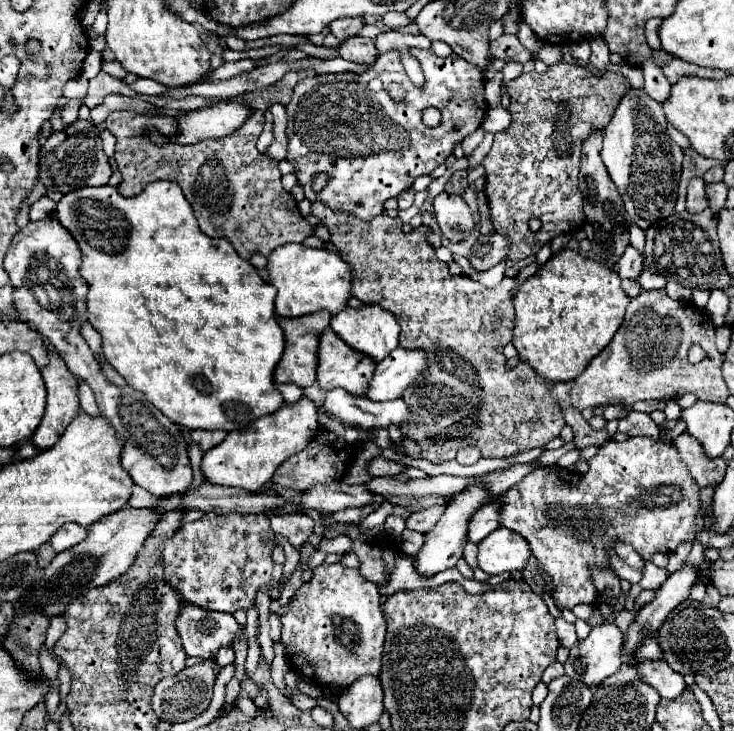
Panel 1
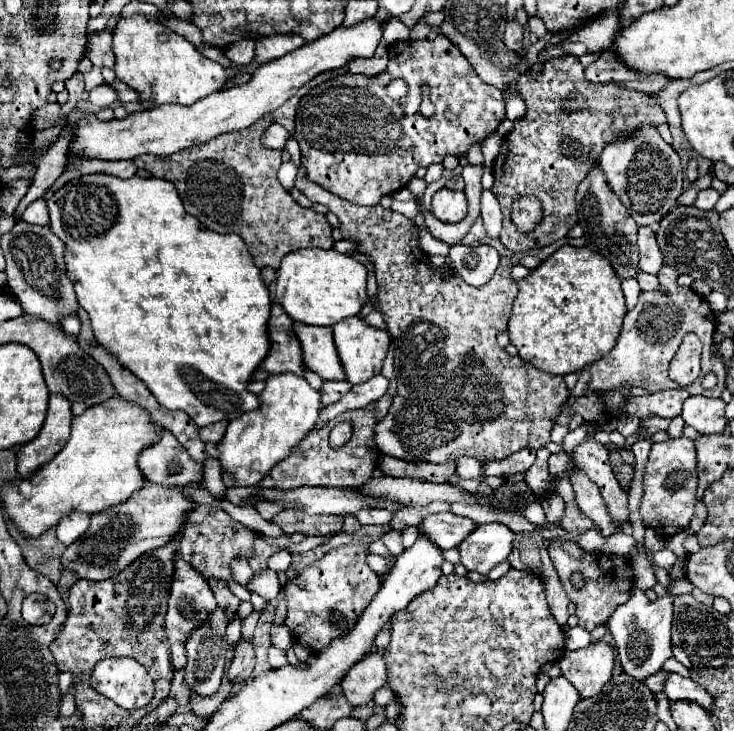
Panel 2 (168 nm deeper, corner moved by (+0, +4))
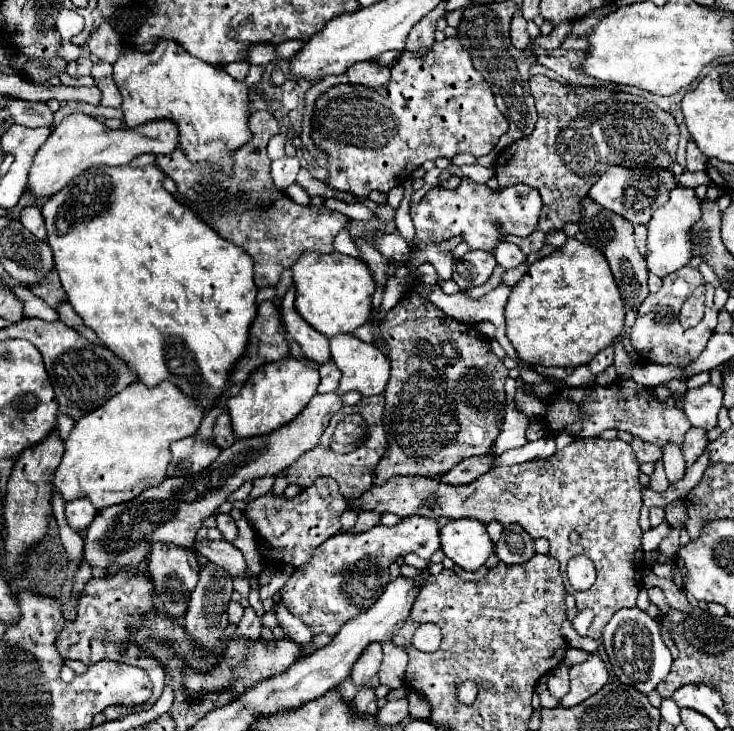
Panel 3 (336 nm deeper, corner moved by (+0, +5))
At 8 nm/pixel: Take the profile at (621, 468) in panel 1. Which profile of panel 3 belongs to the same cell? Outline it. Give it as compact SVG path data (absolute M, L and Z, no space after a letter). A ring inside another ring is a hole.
M690 429L682 441L682 455L684 455L684 461L686 465L692 465L696 463L696 459L704 453L706 449L706 431L704 429Z

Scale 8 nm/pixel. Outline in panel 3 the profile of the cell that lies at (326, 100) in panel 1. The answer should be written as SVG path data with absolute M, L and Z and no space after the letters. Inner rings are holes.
M446 37L442 43L434 43L426 55L404 49L392 67L392 79L386 87L370 89L346 83L328 89L316 99L310 137L326 155L326 185L338 191L350 191L356 197L368 197L374 189L388 193L394 185L404 185L424 161L456 157L458 153L482 157L494 149L506 129L508 121L498 111L490 85L486 85L486 79L472 67L470 55L462 49L460 41L456 37Z

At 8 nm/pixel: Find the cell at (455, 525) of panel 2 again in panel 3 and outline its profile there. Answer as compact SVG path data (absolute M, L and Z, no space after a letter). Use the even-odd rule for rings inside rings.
M422 515L402 517L392 527L376 525L364 533L338 533L324 541L306 565L294 571L294 575L282 587L282 603L294 617L302 619L312 629L312 633L334 635L340 625L374 605L390 581L390 563L406 553L416 553L428 561L438 549L438 519Z

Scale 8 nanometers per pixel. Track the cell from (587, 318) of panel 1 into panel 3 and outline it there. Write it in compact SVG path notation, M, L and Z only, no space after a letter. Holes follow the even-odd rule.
M568 237L564 247L534 261L528 273L512 287L504 317L506 335L522 361L542 367L578 367L590 363L596 353L610 347L614 337L622 331L624 301L610 273L606 257L602 257L598 249L580 243L574 237Z

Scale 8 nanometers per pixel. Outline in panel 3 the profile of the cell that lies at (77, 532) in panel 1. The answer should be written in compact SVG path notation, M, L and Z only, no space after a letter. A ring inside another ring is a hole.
M86 497L78 501L70 501L66 505L66 521L74 531L84 531L94 517L96 517L96 509L94 505L90 505L90 501L86 501Z

